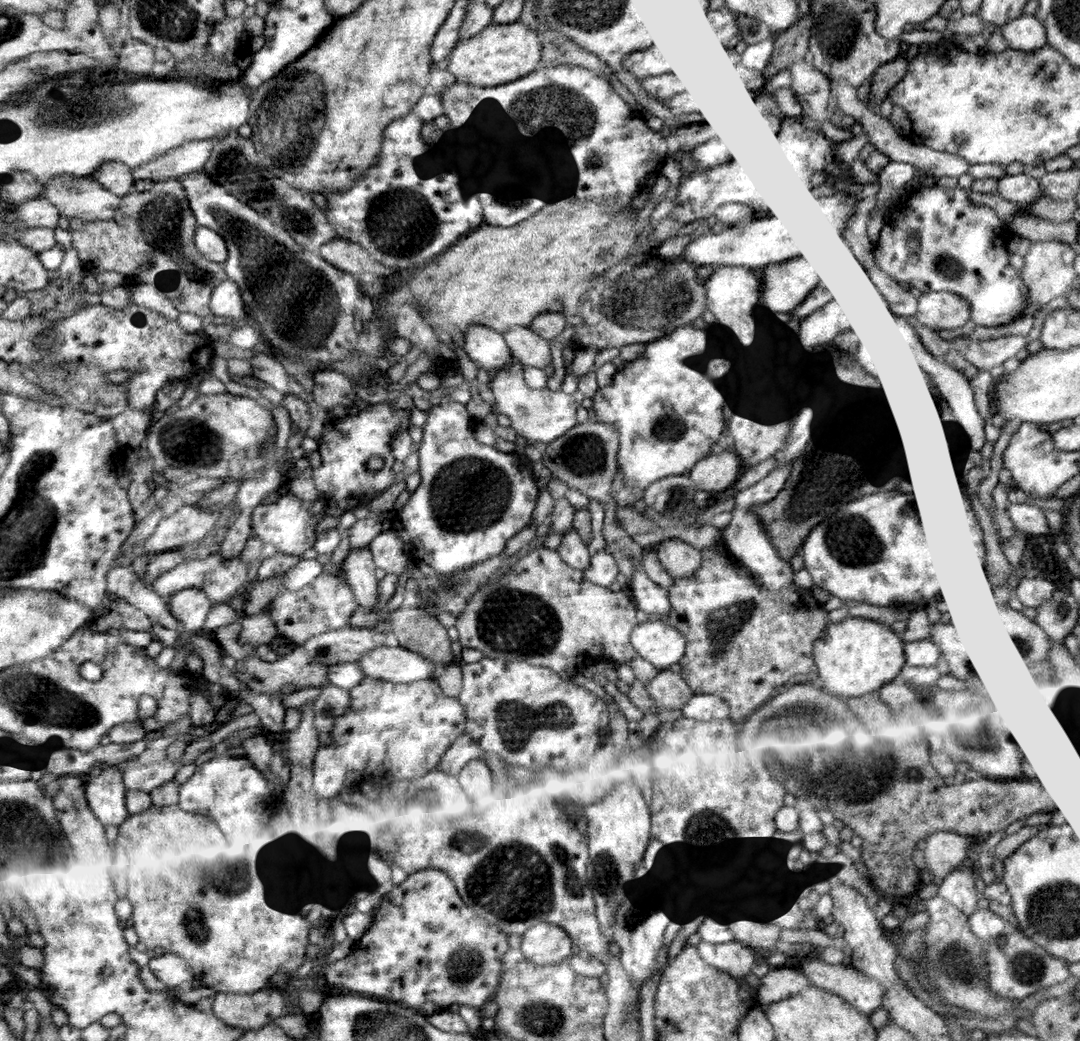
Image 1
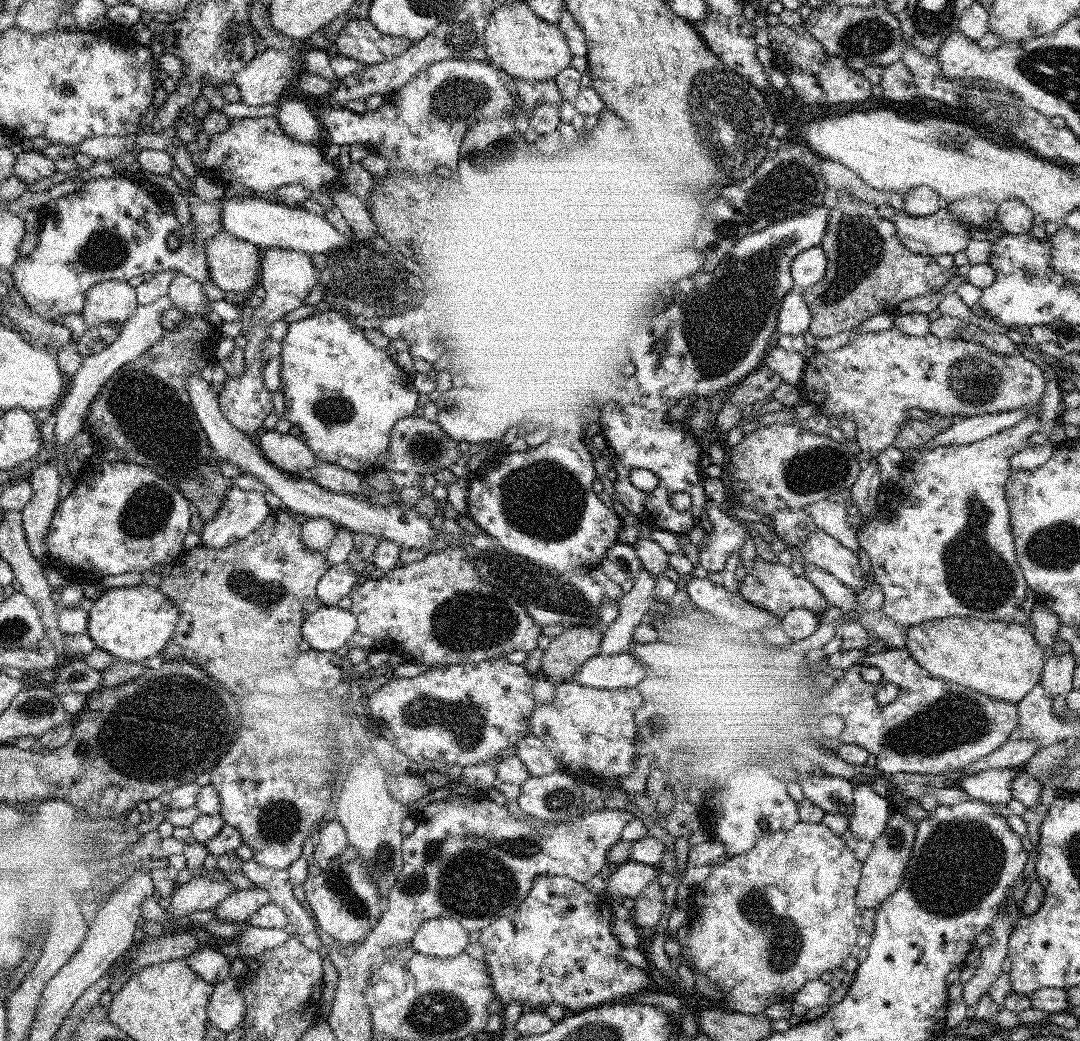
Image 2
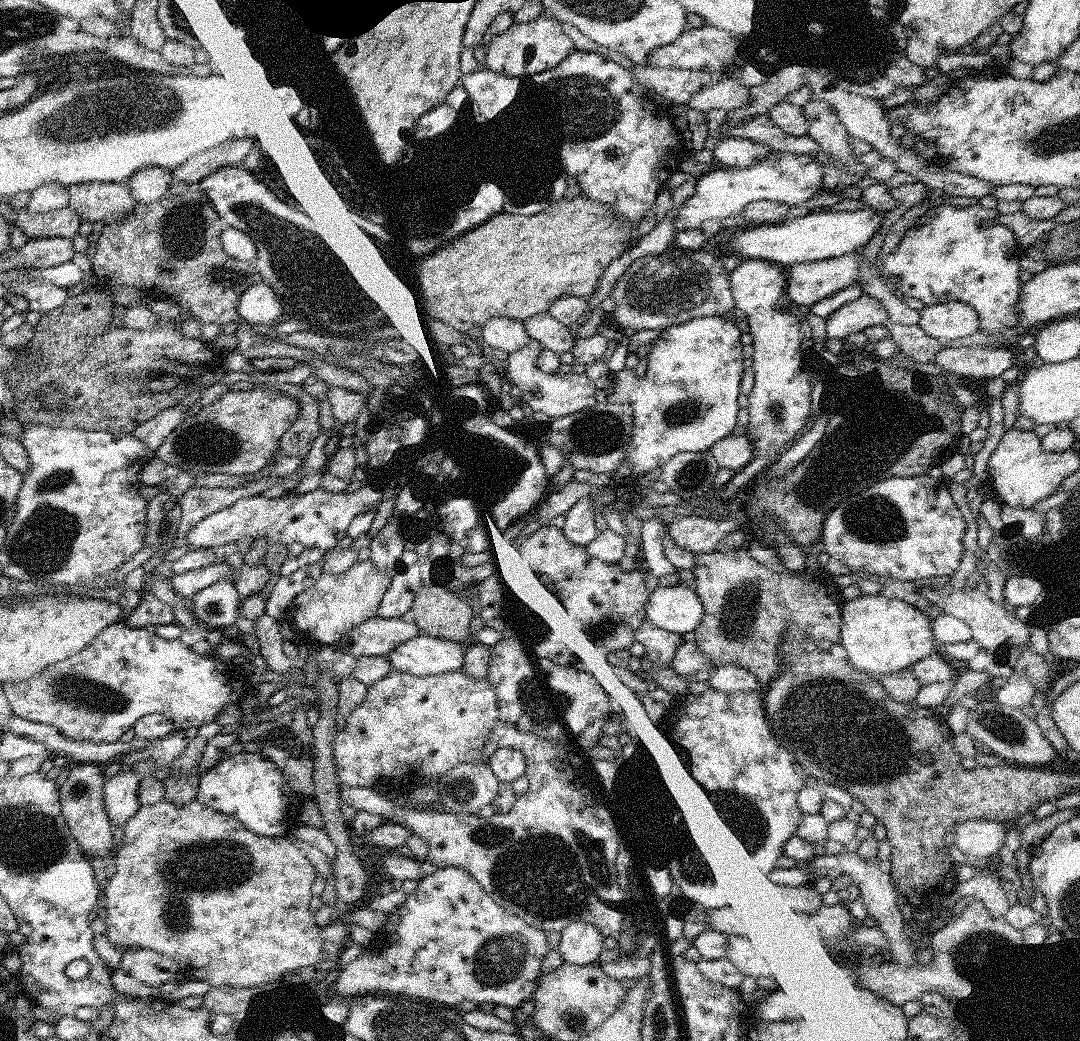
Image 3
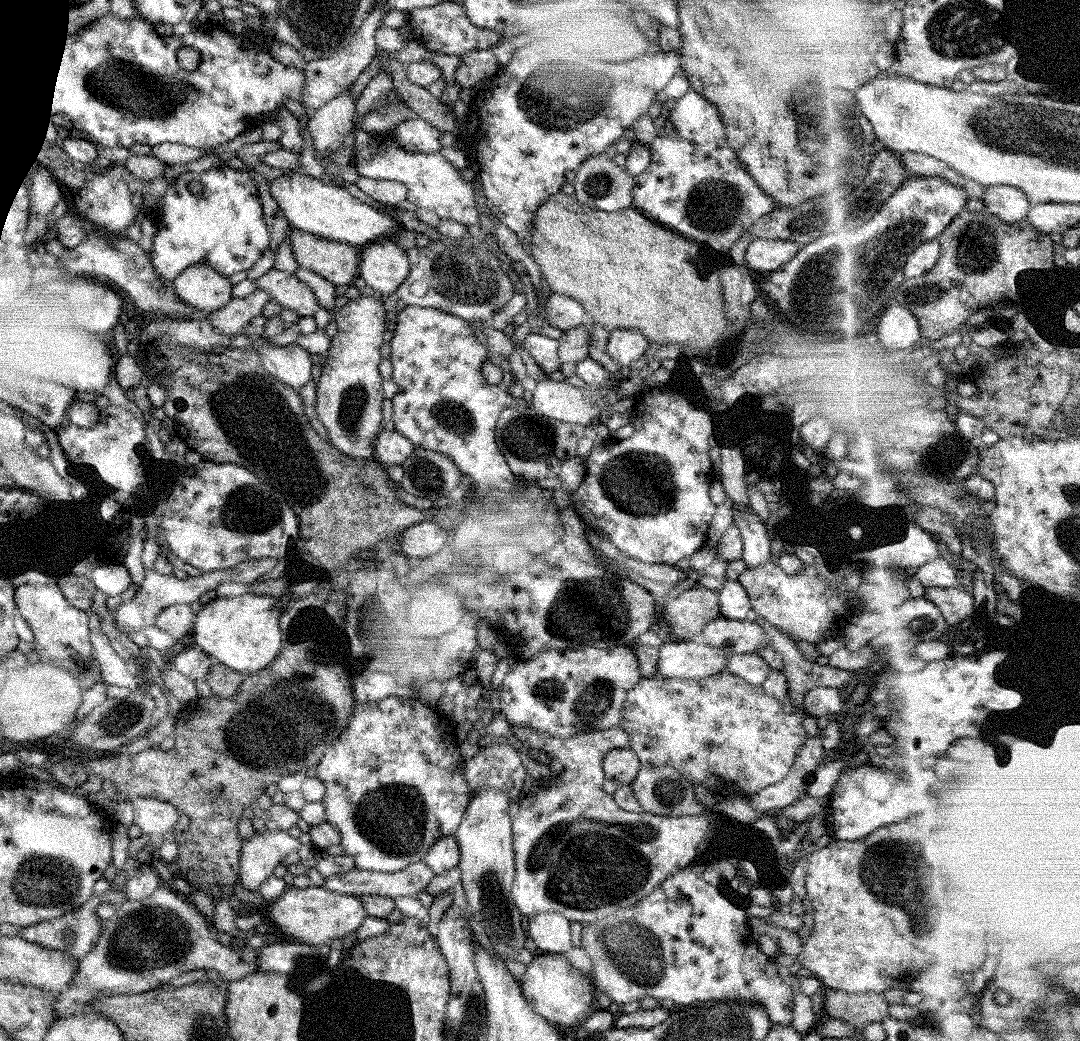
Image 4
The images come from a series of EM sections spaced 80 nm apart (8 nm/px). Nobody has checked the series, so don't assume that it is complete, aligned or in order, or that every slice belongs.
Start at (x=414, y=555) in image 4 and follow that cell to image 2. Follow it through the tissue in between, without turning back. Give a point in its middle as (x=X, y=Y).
(x=317, y=534)

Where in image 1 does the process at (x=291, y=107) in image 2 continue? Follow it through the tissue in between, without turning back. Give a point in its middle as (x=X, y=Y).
(x=720, y=150)

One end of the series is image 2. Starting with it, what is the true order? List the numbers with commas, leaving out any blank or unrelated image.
2, 1, 3, 4

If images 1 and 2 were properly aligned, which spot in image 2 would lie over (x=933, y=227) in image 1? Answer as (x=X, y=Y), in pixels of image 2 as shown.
(x=120, y=213)

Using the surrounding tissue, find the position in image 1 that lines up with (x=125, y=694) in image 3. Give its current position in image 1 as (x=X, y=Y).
(x=95, y=702)

